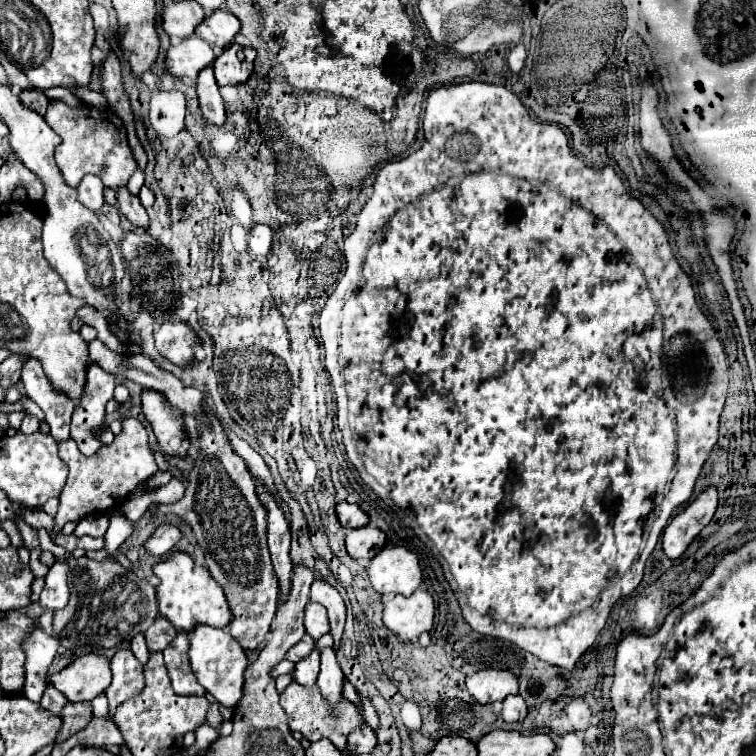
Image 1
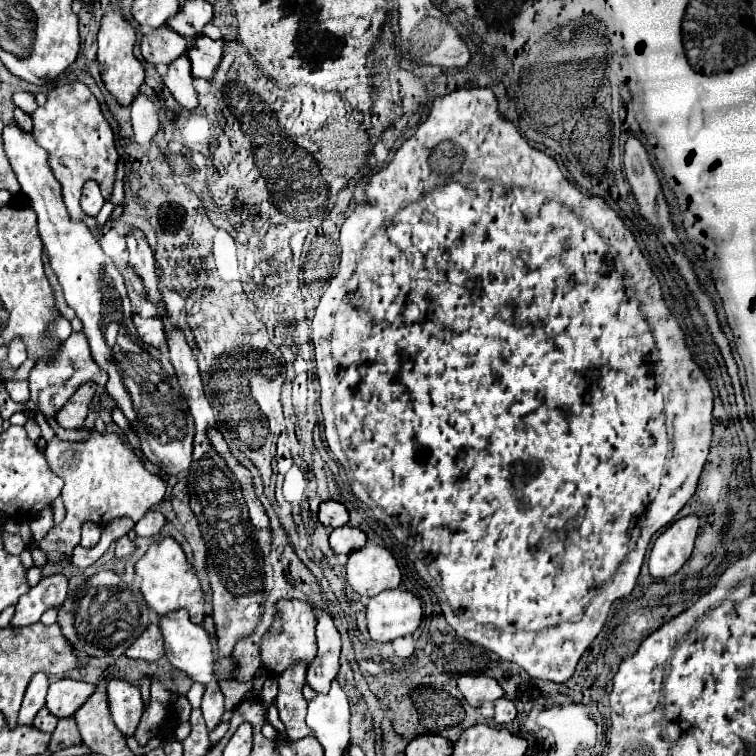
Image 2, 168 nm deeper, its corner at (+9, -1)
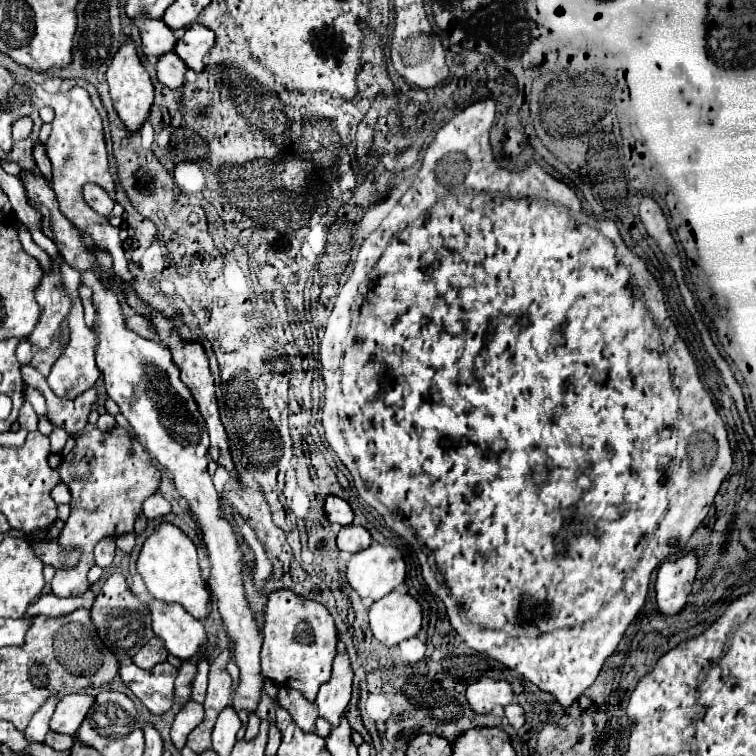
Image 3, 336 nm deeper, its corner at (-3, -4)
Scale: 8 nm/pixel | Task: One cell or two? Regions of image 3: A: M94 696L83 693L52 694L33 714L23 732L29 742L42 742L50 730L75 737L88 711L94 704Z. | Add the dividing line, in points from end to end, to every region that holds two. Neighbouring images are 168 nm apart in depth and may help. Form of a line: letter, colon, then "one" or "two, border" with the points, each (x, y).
A: two, border (60, 696), (48, 722), (51, 729)

